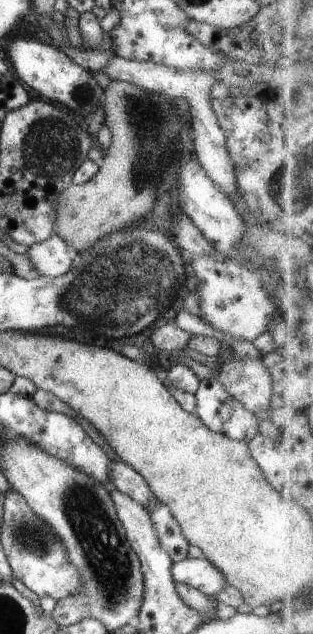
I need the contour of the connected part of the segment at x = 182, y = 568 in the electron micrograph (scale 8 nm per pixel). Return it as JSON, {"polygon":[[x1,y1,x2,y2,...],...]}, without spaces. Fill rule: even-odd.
{"polygon":[[187,558,171,564,171,575,176,583,185,583,214,598,227,581,223,573,207,558]]}

